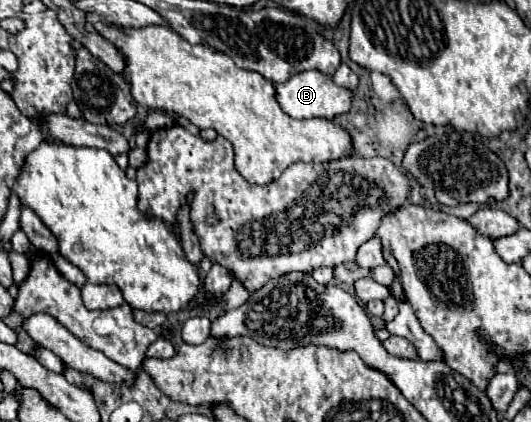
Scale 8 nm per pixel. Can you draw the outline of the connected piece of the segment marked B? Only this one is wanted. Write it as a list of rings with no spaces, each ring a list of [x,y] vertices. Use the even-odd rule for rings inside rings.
[[[303,71],[293,75],[287,83],[277,85],[277,99],[281,103],[281,109],[293,117],[293,119],[311,119],[311,117],[325,117],[333,119],[345,111],[349,111],[353,103],[353,93],[337,83],[321,71]]]

